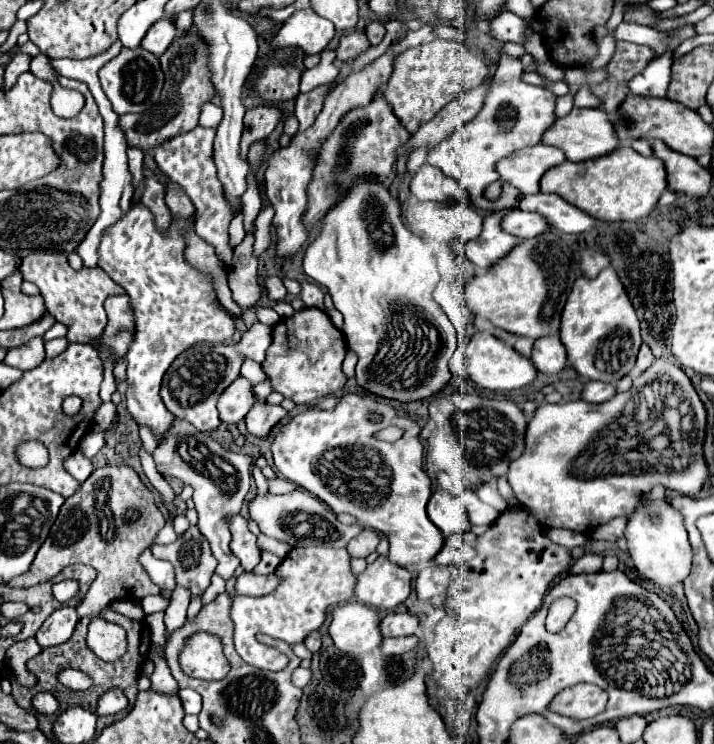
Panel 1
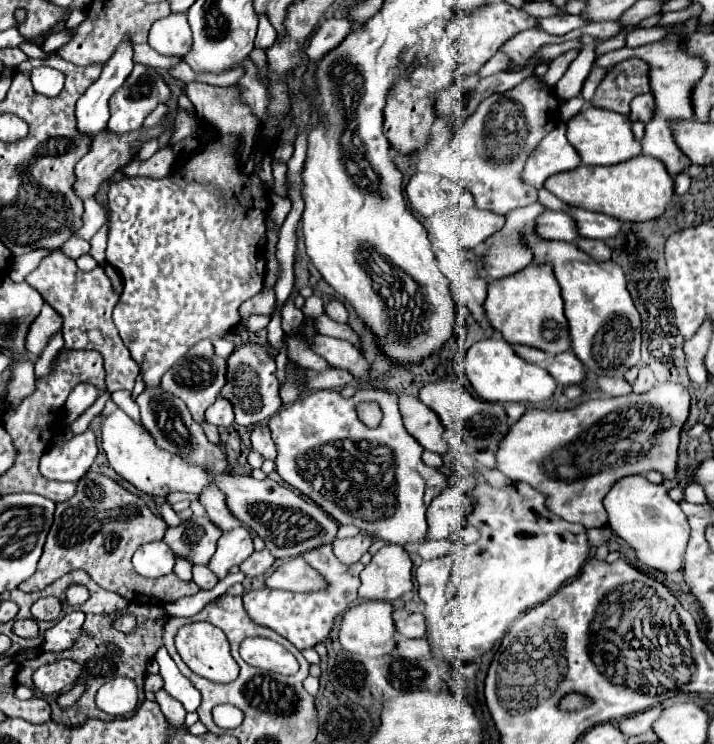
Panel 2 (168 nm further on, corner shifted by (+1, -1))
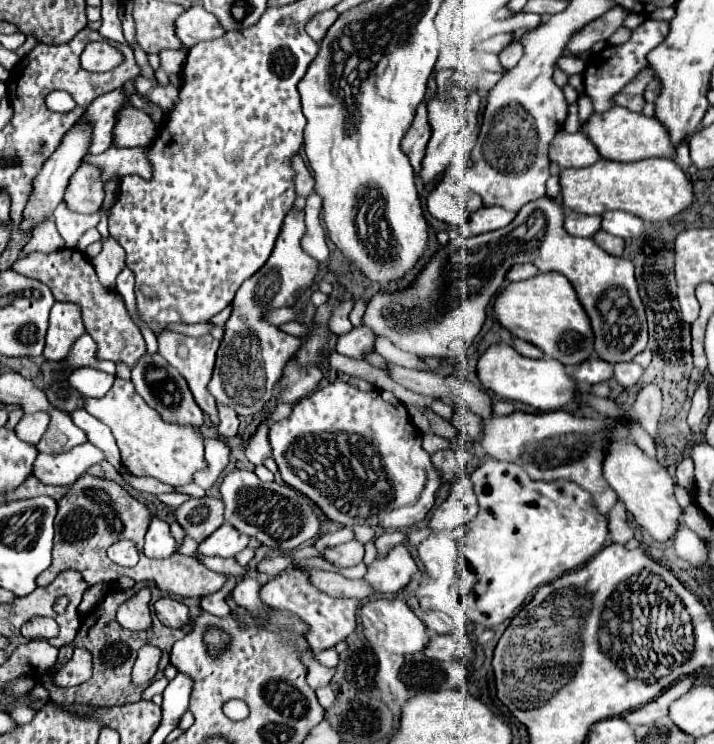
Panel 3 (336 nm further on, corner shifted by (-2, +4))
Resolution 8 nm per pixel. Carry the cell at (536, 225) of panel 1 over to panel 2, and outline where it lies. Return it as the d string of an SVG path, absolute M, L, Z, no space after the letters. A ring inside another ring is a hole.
M543 212L537 220L537 234L545 240L563 240L563 242L575 242L579 238L577 224L567 216L567 212Z

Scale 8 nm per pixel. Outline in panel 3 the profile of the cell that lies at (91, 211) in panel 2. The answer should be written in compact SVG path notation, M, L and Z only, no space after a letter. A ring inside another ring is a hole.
M64 201L54 211L54 223L58 227L58 233L66 241L66 247L74 247L76 239L82 237L84 231L88 231L90 227L96 227L98 221L100 221L98 213L90 213L90 215L76 213Z

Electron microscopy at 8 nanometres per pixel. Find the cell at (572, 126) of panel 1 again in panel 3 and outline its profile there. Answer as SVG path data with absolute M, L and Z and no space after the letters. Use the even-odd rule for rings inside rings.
M610 107L606 113L598 115L592 113L592 117L582 125L582 133L594 143L600 157L610 161L642 161L646 157L672 157L674 147L668 139L666 129L658 123L654 117L646 117L642 113L632 113L626 107Z

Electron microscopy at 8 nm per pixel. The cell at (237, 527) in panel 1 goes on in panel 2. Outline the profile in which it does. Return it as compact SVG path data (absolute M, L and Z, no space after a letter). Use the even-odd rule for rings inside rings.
M245 526L231 528L223 532L221 538L217 540L217 552L209 560L209 568L211 572L217 574L217 578L225 578L231 566L239 566L251 554L253 554L251 532Z

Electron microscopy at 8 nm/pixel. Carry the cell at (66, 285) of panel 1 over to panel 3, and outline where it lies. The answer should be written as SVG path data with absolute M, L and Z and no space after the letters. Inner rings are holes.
M66 247L60 251L48 253L48 255L44 255L44 253L24 255L14 263L12 269L48 285L56 301L80 305L84 329L96 341L98 357L114 361L114 363L124 363L132 369L142 359L142 355L146 355L144 337L142 337L140 329L136 327L136 323L132 321L124 299L114 289L102 287L102 283L96 277L94 265L90 263L90 259L84 253Z

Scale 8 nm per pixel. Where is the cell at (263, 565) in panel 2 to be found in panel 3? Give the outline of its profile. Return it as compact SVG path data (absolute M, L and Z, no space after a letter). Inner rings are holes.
M230 575L230 579L226 581L226 585L220 591L216 591L216 593L206 595L206 597L200 599L200 609L208 611L208 613L214 613L214 615L228 615L230 607L224 603L224 597L236 587L236 583L238 583L238 577Z

